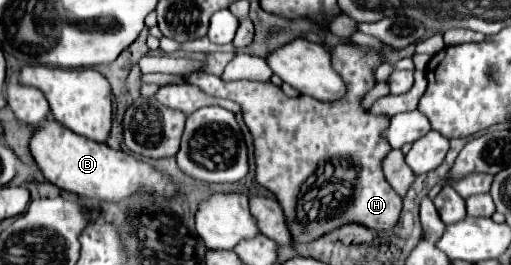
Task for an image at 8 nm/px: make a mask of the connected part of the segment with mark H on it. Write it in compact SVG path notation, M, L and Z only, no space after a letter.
M340 44L332 50L332 66L344 78L348 92L346 98L338 102L318 102L310 96L290 98L282 92L280 86L268 82L254 80L234 80L226 82L220 76L208 74L204 70L184 74L182 78L190 84L200 86L204 92L214 94L218 98L234 100L242 106L244 122L250 128L256 148L256 180L264 188L268 188L284 208L290 232L296 242L310 242L342 224L360 222L374 230L390 230L398 222L398 214L402 210L402 198L394 192L394 188L386 182L380 162L392 150L386 146L382 138L382 130L388 126L388 116L374 116L360 108L360 96L366 94L374 86L372 70L384 62L378 54L362 52L358 48Z

